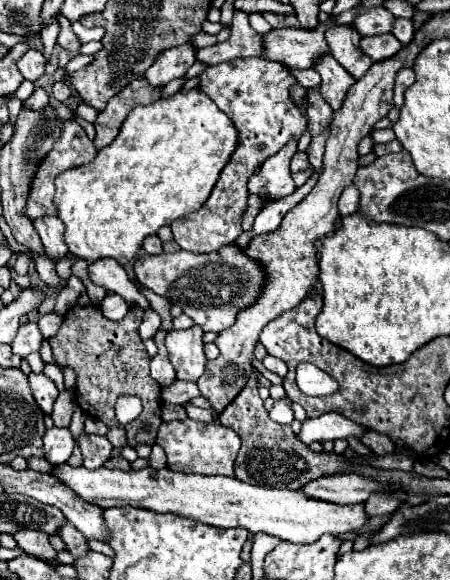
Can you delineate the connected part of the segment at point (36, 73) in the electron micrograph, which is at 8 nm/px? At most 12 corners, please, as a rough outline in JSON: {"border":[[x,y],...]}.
{"border":[[28,50],[18,66],[26,80],[34,82],[44,74],[42,52]]}

